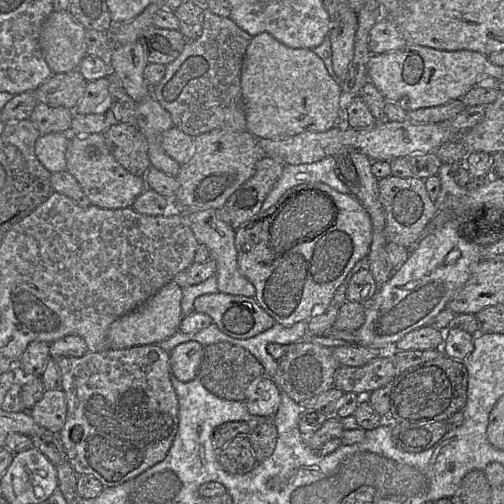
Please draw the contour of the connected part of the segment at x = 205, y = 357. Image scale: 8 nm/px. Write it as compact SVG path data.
M228 342L204 346L197 377L213 394L232 401L244 401L251 383L264 375L264 367L248 350Z

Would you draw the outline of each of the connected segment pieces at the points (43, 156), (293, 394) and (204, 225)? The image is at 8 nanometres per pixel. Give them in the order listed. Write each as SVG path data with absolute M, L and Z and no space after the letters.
M50 133L36 140L35 155L50 173L66 170L66 150L70 137L69 133Z
M304 341L282 345L282 348L284 355L277 360L278 367L273 380L280 391L283 390L295 402L301 403L334 387L334 374L340 364L331 348Z
M208 209L187 213L187 221L200 244L204 244L210 250L210 259L216 263L216 277L218 290L222 293L255 297L254 285L240 272L237 262L237 251L234 244L235 229L230 227L216 215L217 209Z

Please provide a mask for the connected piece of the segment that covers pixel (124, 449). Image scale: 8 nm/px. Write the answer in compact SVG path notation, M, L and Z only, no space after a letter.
M156 344L106 349L57 360L67 414L58 437L75 472L98 479L104 487L121 485L164 460L178 431L178 399L170 380L170 354Z

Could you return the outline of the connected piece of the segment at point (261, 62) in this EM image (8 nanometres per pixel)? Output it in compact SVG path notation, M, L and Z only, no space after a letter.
M267 32L257 34L246 49L241 70L246 130L258 139L326 132L340 119L341 89L312 50L287 47Z

